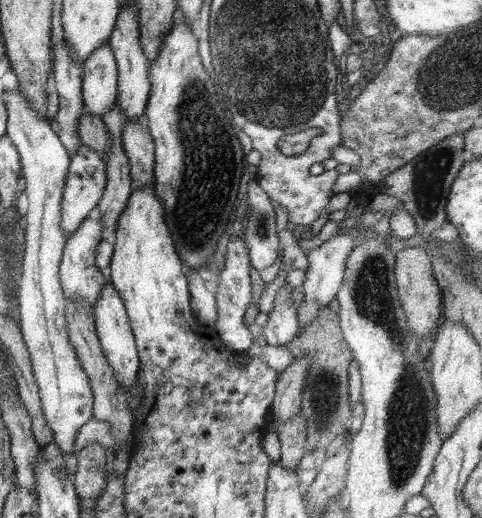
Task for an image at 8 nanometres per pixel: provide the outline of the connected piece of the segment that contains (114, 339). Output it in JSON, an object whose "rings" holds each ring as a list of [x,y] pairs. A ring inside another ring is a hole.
{"rings":[[[106,281],[98,295],[98,300],[93,306],[93,315],[95,318],[95,331],[97,332],[100,346],[115,372],[118,384],[120,384],[120,387],[130,388],[136,382],[139,373],[139,352],[125,304],[116,287],[109,281]]]}

